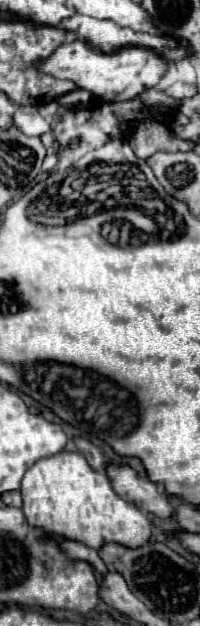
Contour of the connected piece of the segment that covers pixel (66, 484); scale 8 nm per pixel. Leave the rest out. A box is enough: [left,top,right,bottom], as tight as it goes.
[22,451,150,549]

